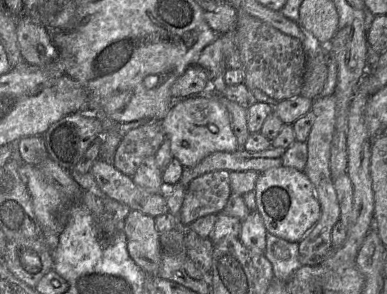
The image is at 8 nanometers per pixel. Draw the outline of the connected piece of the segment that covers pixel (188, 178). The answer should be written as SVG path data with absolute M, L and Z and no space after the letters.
M270 148L259 152L249 152L245 149L233 152L216 152L205 157L194 167L184 167L178 184L187 187L196 177L212 171L255 171L262 173L268 169L283 166L282 157L285 151L284 148Z

